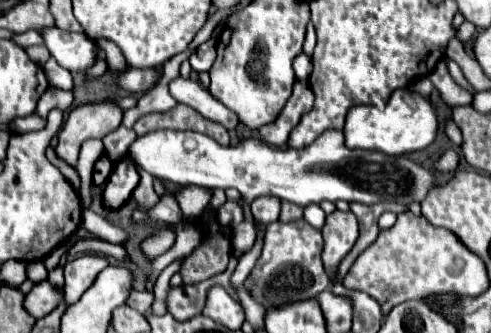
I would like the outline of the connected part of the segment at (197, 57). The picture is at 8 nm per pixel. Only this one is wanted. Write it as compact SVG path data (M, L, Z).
M212 42L200 44L200 46L192 52L192 56L190 56L190 64L192 64L192 68L194 68L196 72L210 70L212 62L214 62L214 48L212 48Z

